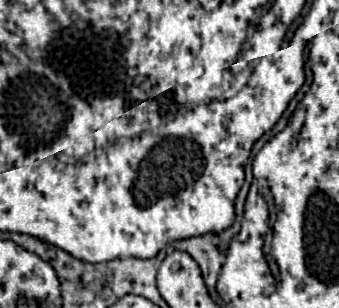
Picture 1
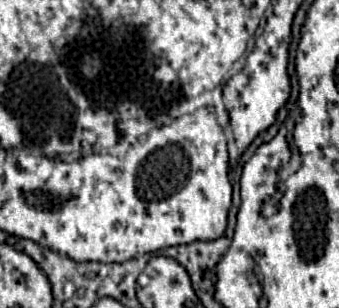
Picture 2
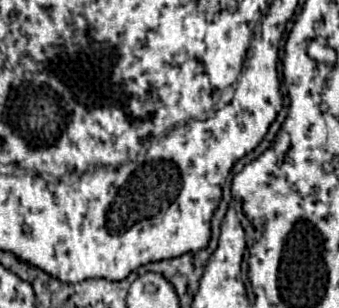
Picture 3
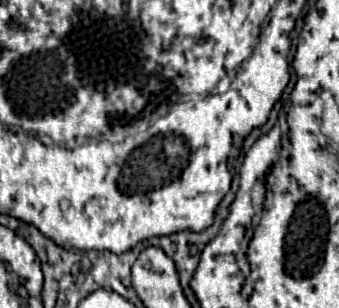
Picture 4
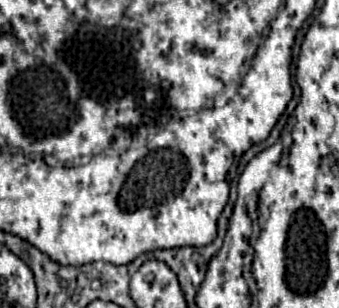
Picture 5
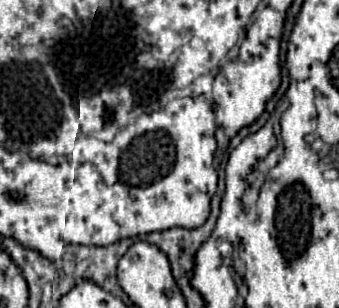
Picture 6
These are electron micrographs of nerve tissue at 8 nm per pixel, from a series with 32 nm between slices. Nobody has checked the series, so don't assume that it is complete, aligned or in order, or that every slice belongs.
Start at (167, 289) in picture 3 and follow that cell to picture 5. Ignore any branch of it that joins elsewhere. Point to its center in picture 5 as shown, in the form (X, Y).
(155, 289)

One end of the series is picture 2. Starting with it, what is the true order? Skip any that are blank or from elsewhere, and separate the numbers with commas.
2, 6, 4, 5, 1, 3

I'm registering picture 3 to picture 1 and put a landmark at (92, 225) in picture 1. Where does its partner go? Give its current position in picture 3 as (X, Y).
(70, 242)

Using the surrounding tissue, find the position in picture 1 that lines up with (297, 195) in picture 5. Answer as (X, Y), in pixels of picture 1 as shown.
(308, 174)

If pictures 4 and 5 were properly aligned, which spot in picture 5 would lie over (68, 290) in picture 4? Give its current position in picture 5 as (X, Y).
(64, 303)

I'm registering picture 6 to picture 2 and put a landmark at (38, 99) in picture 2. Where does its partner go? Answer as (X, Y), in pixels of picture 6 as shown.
(25, 97)

